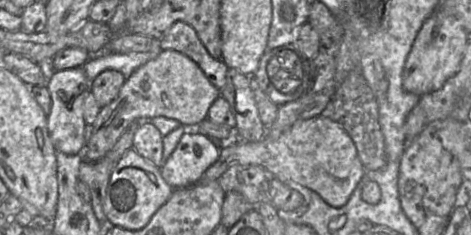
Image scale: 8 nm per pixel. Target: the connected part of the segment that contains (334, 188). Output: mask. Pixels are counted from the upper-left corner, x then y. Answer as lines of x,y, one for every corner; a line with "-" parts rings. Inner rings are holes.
322,114
298,120
278,138
264,136
260,141
248,142
234,134
231,141
218,146
218,159
204,172
201,181
218,180
232,165
259,165
273,177
315,191
332,207
345,205
367,173
350,135
338,122

